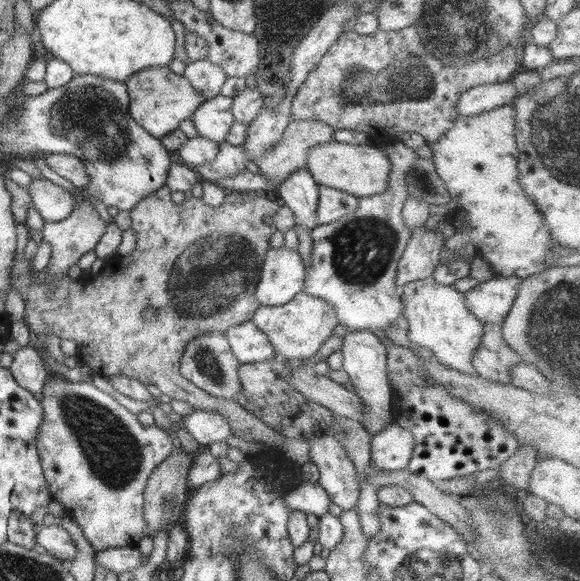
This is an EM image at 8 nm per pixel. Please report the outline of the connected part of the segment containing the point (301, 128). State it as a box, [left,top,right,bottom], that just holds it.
[254,119,336,183]

